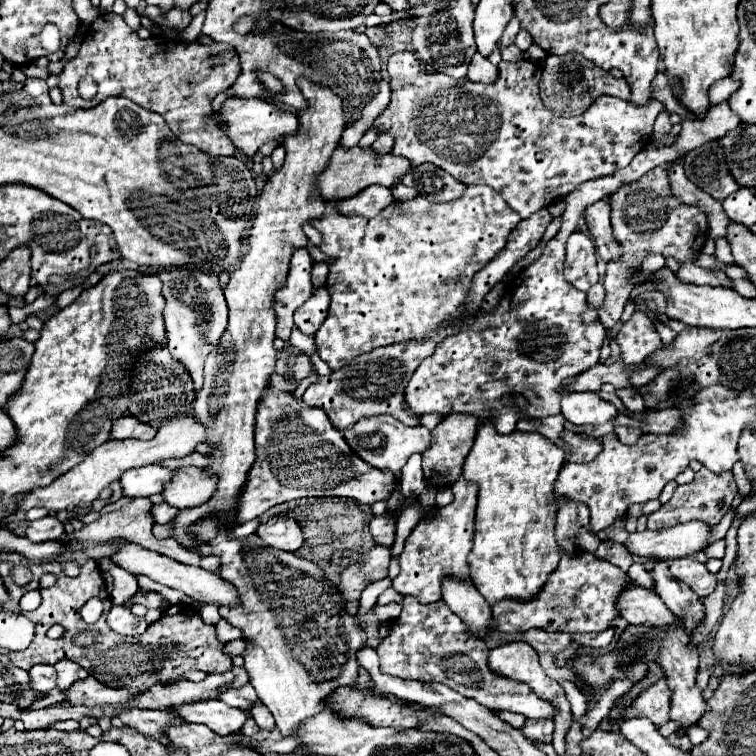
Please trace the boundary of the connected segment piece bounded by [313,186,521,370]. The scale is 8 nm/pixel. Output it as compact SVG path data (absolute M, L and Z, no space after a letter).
M467 186L467 190L453 202L435 204L423 196L393 202L375 218L347 218L337 214L333 206L335 202L327 202L325 218L313 222L313 226L323 234L321 252L335 258L335 262L329 264L329 278L325 284L331 294L329 316L315 334L319 358L327 362L331 370L343 368L355 356L373 348L433 336L449 314L457 314L463 308L473 274L503 250L509 234L521 222L517 212L509 208L501 194L489 186Z

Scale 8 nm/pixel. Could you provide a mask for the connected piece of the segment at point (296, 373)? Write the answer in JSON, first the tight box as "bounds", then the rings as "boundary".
{"bounds":[293,354,311,382],"boundary":[[[305,354],[295,356],[295,364],[293,364],[293,380],[295,380],[295,382],[301,382],[301,380],[305,380],[309,374],[311,374],[309,356],[305,356]]]}

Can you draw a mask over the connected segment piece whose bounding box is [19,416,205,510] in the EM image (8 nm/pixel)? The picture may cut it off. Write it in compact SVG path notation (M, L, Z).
M185 416L185 418L173 418L169 422L165 422L153 440L141 442L141 440L107 440L105 444L97 446L91 454L85 456L85 460L75 466L73 470L69 470L69 474L63 474L61 478L57 478L57 482L53 482L53 486L29 492L25 496L21 496L21 510L31 510L37 506L43 506L47 510L65 510L65 508L75 508L75 506L91 506L99 492L103 488L107 488L111 482L117 482L117 478L121 478L121 474L129 468L141 468L147 464L155 464L159 460L167 460L167 458L183 458L189 452L195 450L195 446L199 442L205 442L205 426L201 426L199 422L195 422L195 418Z

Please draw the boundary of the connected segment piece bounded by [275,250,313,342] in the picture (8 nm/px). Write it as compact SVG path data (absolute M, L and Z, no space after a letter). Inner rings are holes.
M297 250L291 258L291 270L285 288L277 292L275 312L277 312L277 338L289 340L293 330L295 310L313 294L311 286L311 266L313 260L307 250Z

